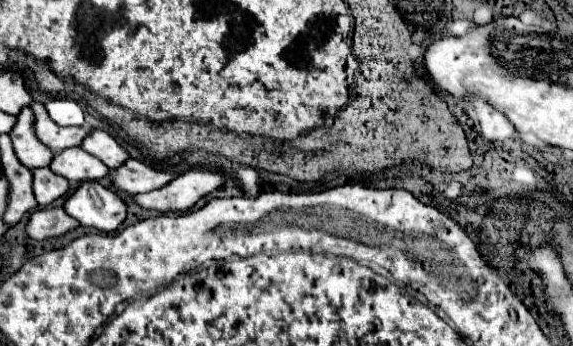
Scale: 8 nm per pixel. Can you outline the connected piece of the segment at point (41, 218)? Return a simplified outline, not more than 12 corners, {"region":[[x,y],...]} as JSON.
{"region":[[43,208],[27,224],[29,238],[47,240],[79,222],[63,208]]}

